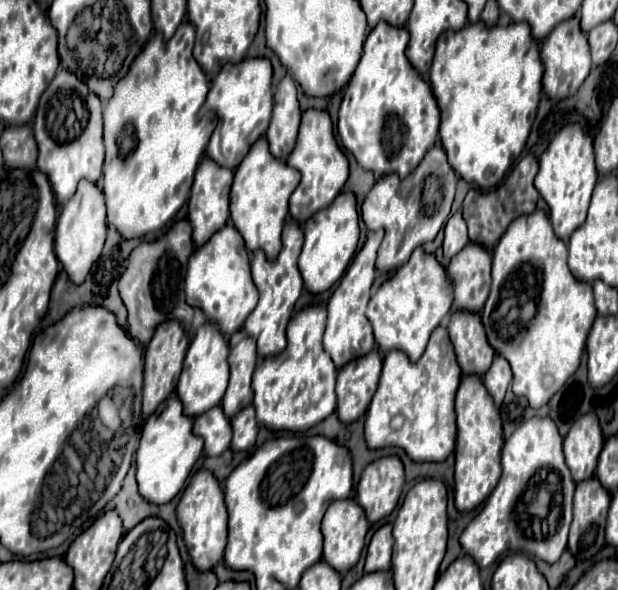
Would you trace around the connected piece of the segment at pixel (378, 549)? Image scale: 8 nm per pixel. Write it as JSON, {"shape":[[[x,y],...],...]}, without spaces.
{"shape":[[[383,524],[371,538],[367,546],[365,556],[365,572],[375,570],[387,570],[391,566],[391,548],[393,548],[393,536],[391,536],[391,524]]]}

